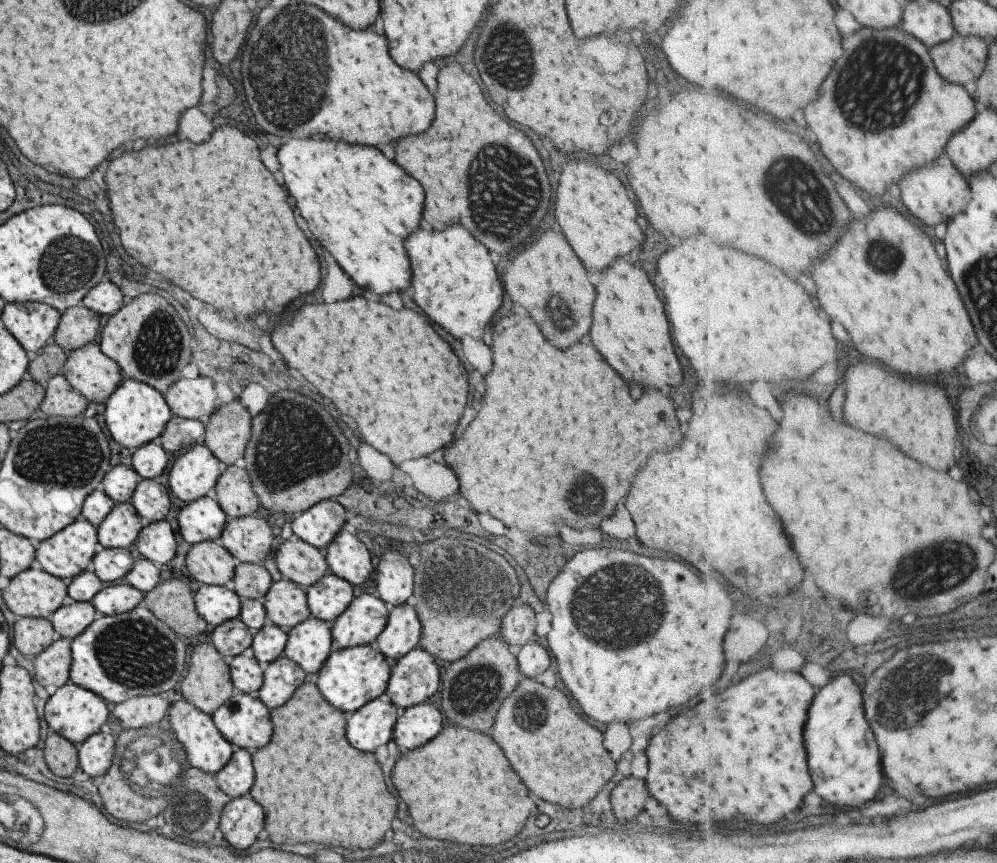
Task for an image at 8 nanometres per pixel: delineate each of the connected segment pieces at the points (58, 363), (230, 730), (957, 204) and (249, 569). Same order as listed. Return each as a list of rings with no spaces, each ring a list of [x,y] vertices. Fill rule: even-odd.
[[[50,341],[29,361],[28,371],[33,380],[45,385],[52,377],[62,375],[67,355],[68,353],[64,352],[56,343]]]
[[[236,691],[216,709],[212,720],[228,742],[250,752],[270,742],[270,714],[271,710],[259,698]]]
[[[945,152],[944,158],[936,164],[924,167],[920,174],[914,172],[904,182],[904,202],[913,216],[922,220],[928,226],[938,226],[942,222],[955,221],[961,215],[966,214],[967,208],[973,200],[973,190],[969,180],[960,172],[959,167]]]
[[[237,563],[234,591],[241,599],[261,601],[273,585],[270,573],[262,564]]]

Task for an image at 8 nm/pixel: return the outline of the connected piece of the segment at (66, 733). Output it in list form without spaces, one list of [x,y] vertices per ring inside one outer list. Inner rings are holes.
[[[69,680],[64,686],[51,691],[45,704],[44,718],[49,727],[71,743],[82,744],[87,738],[96,734],[108,720],[107,702],[91,690],[86,690]]]

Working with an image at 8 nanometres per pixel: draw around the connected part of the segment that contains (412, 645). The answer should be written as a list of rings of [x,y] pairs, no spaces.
[[[410,602],[393,607],[384,630],[376,642],[386,658],[402,658],[411,650],[418,648],[421,637],[421,622],[415,607]]]

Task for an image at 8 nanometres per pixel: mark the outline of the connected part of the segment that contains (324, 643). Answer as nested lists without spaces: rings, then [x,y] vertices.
[[[310,616],[288,634],[284,655],[302,667],[306,674],[320,672],[332,650],[331,626]]]

